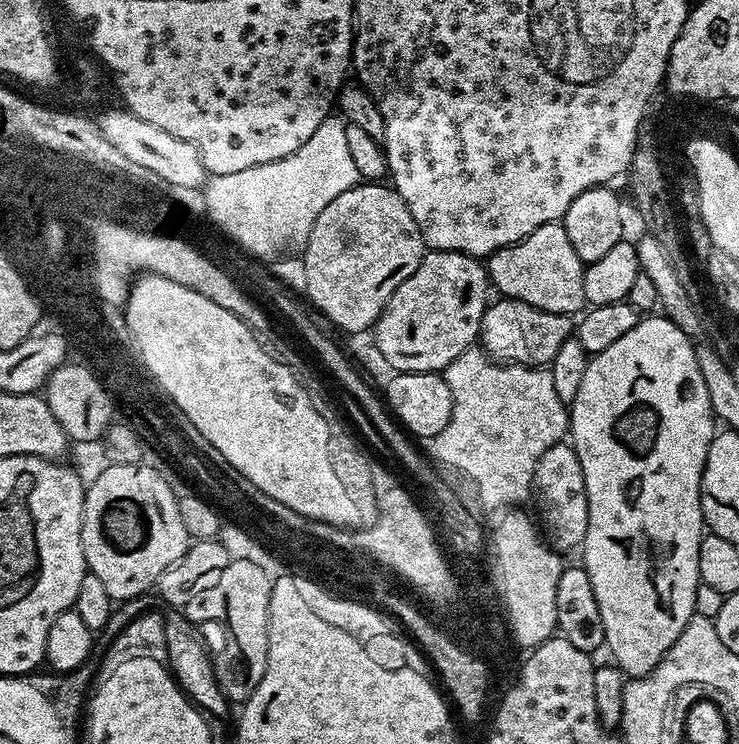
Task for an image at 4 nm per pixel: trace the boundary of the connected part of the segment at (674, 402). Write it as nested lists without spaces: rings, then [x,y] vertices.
[[[652,314],[642,318],[638,326],[630,330],[630,334],[622,334],[622,338],[614,342],[614,346],[606,346],[606,350],[595,353],[589,359],[586,374],[582,377],[582,386],[578,386],[576,401],[570,406],[570,443],[582,462],[584,485],[588,491],[588,525],[582,545],[582,567],[590,578],[590,586],[594,586],[594,598],[598,598],[598,614],[602,614],[607,651],[612,651],[611,659],[620,671],[632,678],[652,672],[654,666],[658,666],[658,662],[670,650],[670,646],[674,646],[695,613],[694,594],[701,584],[698,574],[698,546],[701,536],[705,535],[706,525],[700,509],[700,479],[714,435],[714,415],[706,392],[706,383],[702,380],[697,359],[692,356],[692,345],[693,341],[665,315]]]

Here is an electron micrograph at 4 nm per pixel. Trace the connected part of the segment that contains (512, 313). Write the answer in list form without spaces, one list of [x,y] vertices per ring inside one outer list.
[[[501,297],[489,303],[484,311],[480,344],[485,353],[497,361],[540,368],[549,365],[563,342],[571,339],[576,328],[572,320],[573,317],[567,313],[542,311],[521,300]]]

